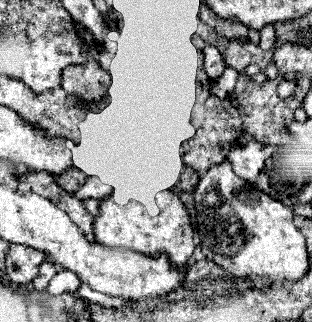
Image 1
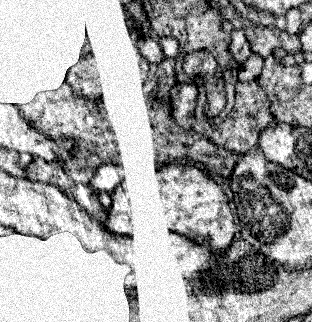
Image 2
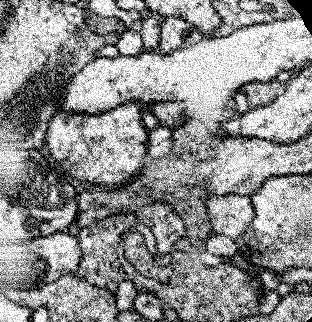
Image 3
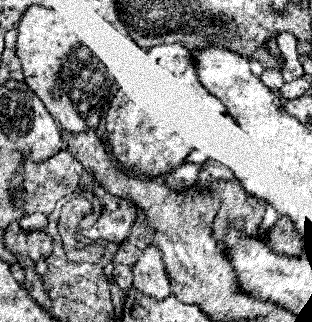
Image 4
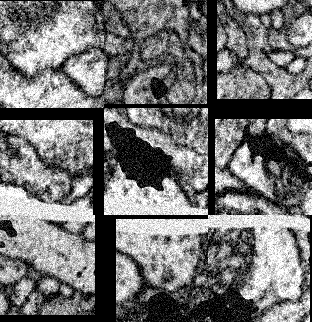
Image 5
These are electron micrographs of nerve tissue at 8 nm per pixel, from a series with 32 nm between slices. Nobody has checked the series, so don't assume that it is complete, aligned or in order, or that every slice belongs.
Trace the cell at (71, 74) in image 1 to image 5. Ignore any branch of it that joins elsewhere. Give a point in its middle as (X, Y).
(90, 69)

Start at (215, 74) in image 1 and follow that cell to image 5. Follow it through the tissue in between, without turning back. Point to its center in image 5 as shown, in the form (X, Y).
(202, 38)

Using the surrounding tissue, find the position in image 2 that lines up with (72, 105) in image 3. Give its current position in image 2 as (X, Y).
(192, 253)

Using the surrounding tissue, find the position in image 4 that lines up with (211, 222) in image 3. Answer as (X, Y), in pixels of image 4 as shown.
(136, 264)

